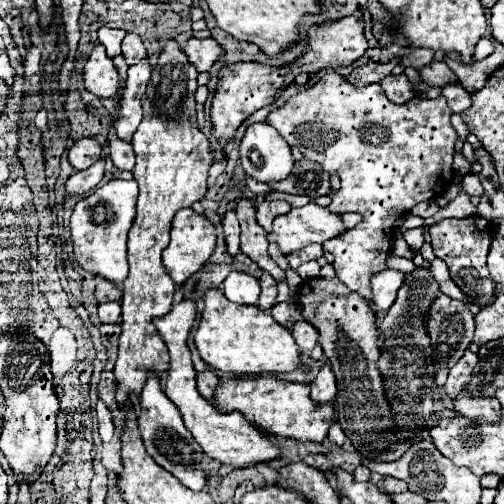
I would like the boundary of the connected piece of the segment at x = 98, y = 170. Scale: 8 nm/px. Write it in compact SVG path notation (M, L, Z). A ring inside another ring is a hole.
M101 157L97 163L93 163L89 169L83 169L83 171L77 171L73 173L67 183L65 183L65 189L67 193L75 193L75 195L83 195L83 193L89 193L93 191L99 181L103 179L103 169L105 169L105 159Z

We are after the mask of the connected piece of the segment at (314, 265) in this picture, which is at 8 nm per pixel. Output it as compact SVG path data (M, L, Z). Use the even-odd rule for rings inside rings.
M309 261L309 263L303 263L297 273L303 277L303 279L311 279L311 277L319 277L319 263L317 261Z

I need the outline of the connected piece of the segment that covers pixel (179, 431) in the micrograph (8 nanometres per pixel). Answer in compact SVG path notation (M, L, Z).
M149 375L143 391L141 391L141 411L139 411L139 431L141 439L145 443L147 453L153 457L157 465L173 473L185 487L193 491L201 491L205 487L205 471L201 467L201 447L191 439L191 433L183 427L183 419L179 415L179 409L167 399L167 395L161 391L161 383L157 375Z

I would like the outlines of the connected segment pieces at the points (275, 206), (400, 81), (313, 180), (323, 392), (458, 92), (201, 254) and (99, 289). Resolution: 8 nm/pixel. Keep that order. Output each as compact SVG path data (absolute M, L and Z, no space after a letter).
M265 199L259 207L257 207L257 223L263 225L263 229L267 231L267 227L271 227L271 219L275 219L275 215L283 215L291 209L289 203L285 201L269 201Z
M405 73L385 77L385 79L381 81L381 87L383 87L387 99L393 101L393 103L407 103L409 99L415 97L413 87L411 87L411 83L409 83L409 79L407 79Z
M301 159L295 163L293 173L283 181L269 183L275 191L285 191L291 195L307 195L311 199L327 195L329 191L329 175L313 161Z
M325 363L319 371L319 375L315 377L315 381L311 383L311 399L315 403L331 403L331 401L335 401L335 393L337 393L335 375L331 371L331 365Z
M447 83L441 87L441 95L447 99L447 105L453 113L463 113L471 105L469 93L461 87L461 83Z
M181 209L171 223L171 241L163 251L163 265L169 277L179 285L185 283L193 273L197 273L203 267L203 263L211 257L213 249L215 249L215 227L211 225L211 221L195 213L193 209Z
M99 281L95 287L95 299L97 303L105 303L105 301L119 301L121 299L121 291L109 283L109 281Z

